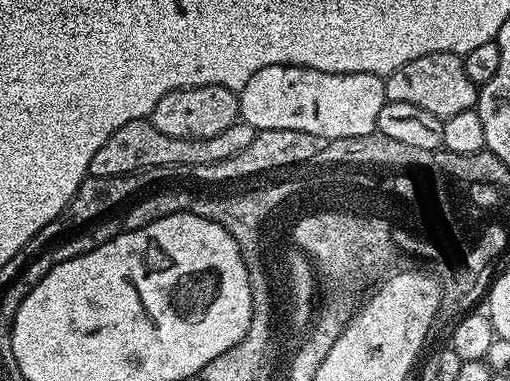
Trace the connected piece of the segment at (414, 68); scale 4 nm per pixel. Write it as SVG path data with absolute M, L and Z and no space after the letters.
M457 53L420 55L420 59L412 59L412 63L404 63L404 67L387 73L384 80L387 101L412 103L412 107L420 107L443 119L460 115L460 111L468 111L478 104L479 86L468 75Z

